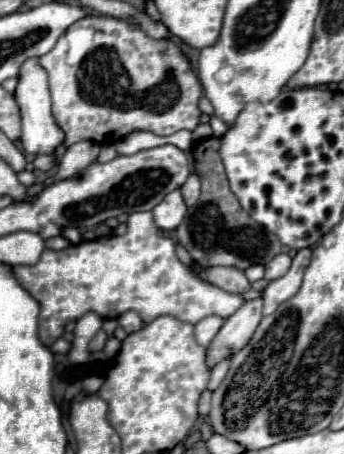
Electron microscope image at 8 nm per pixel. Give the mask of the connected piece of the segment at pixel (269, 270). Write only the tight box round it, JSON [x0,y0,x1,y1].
[266,254,292,280]

